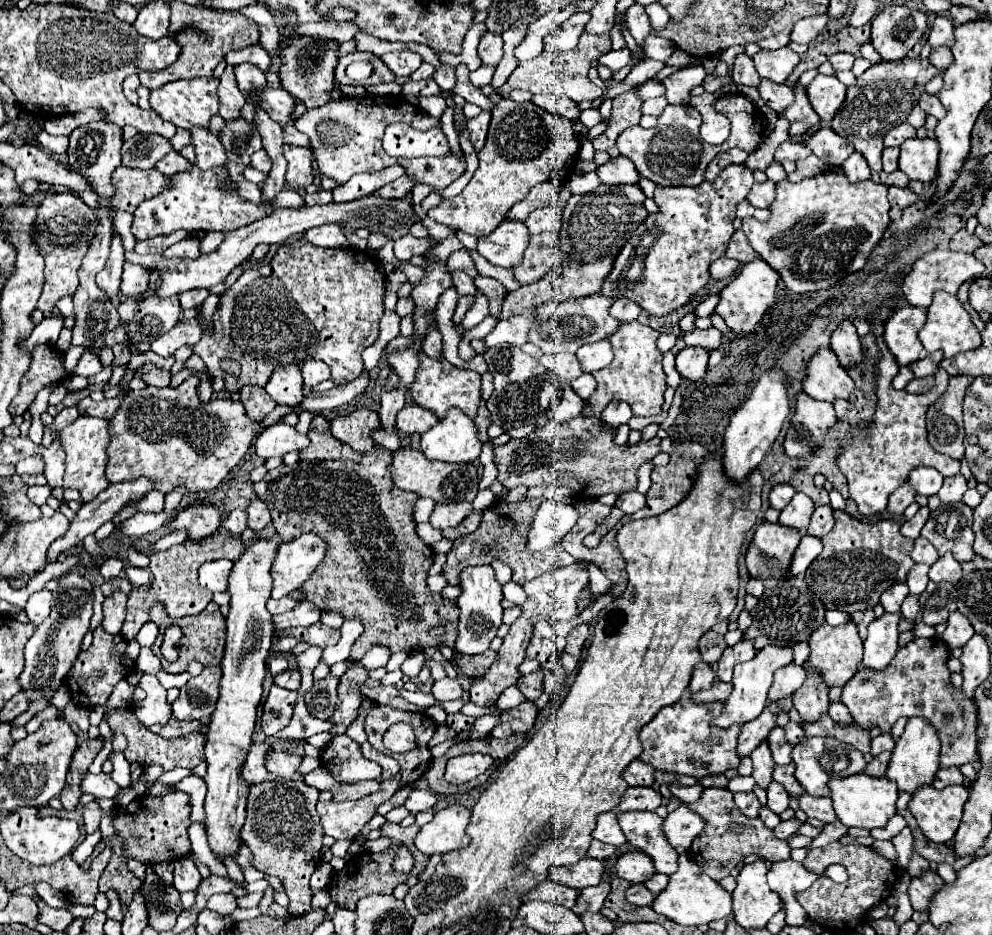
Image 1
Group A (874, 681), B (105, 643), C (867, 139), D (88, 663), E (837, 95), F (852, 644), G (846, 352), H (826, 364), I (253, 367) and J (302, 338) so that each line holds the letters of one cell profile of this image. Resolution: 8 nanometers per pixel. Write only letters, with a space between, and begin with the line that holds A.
A
B D
C
E
F
G
H
I J

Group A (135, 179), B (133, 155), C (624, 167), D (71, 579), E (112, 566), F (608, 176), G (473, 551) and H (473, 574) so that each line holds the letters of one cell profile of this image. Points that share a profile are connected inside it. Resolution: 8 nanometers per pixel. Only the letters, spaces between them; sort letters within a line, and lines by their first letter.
A
B
C F
D
E
G
H

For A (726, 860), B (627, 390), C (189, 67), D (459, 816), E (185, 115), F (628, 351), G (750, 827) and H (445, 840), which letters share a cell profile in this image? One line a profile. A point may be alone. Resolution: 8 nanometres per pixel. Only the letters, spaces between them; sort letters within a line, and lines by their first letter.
A G
B F
C
D H
E

